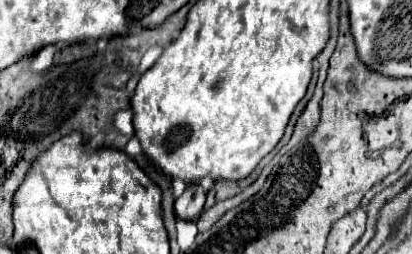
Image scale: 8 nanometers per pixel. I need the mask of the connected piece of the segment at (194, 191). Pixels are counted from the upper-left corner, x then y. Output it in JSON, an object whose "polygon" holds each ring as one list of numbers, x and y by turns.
{"polygon":[[189,183,185,193,175,201,175,215,179,219,197,219,205,205,205,189,199,183]]}

